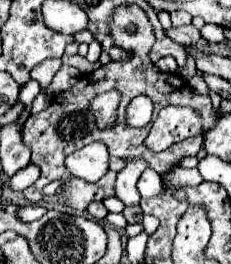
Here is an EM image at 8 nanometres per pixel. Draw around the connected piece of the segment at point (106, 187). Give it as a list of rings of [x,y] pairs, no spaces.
[[[109,172],[105,174],[105,178],[101,178],[99,182],[85,182],[85,180],[79,180],[79,178],[73,178],[73,182],[61,186],[61,190],[65,192],[65,196],[71,200],[71,208],[77,208],[77,210],[87,210],[87,206],[93,202],[93,200],[103,200],[107,196],[113,196],[115,190],[115,172]]]

